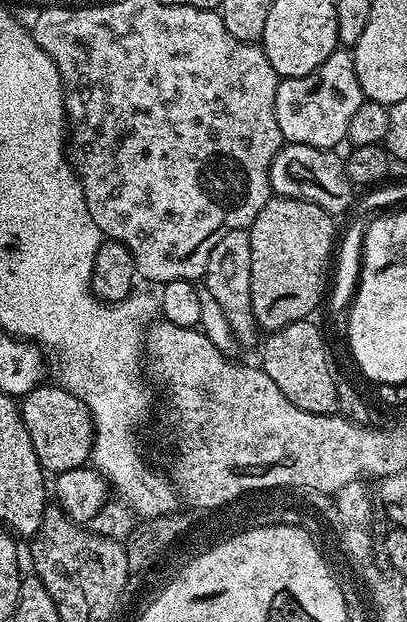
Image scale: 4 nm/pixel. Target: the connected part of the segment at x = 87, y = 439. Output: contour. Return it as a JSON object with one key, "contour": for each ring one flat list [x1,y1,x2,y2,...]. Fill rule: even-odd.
{"contour":[[43,382,20,400,22,421,28,430,28,438,32,438,32,450,36,450,36,458,42,471,47,474,83,467,90,460,90,451,94,449,94,419,90,417,90,411,84,406,84,402,80,402,80,398,72,395,67,388,54,384]]}

